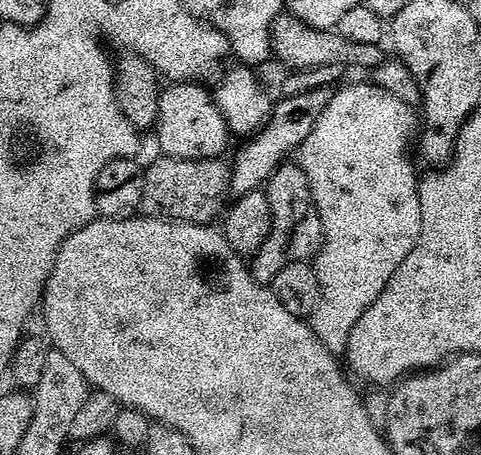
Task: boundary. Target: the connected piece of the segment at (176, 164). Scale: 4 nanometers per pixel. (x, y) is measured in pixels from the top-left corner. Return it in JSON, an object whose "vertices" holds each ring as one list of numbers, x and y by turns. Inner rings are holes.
{"vertices":[[158,156,153,166,145,169,144,208,150,214,167,217,171,221,186,221,192,225,212,226,213,221,226,212,232,187,232,171,228,160,212,157,202,161,188,161]]}

